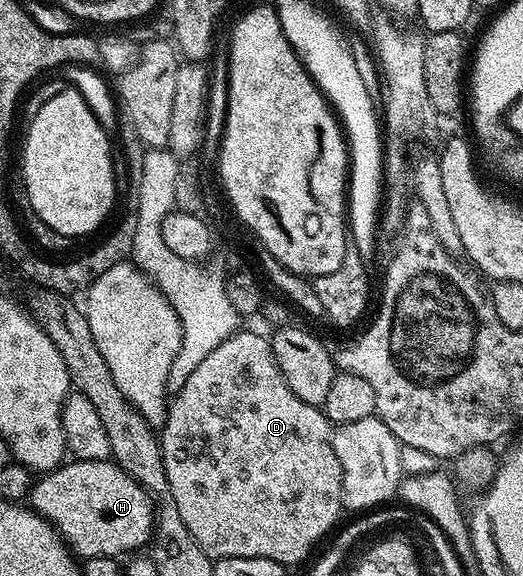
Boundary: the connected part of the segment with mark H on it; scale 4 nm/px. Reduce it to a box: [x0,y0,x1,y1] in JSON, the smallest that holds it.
[27,459,155,558]

